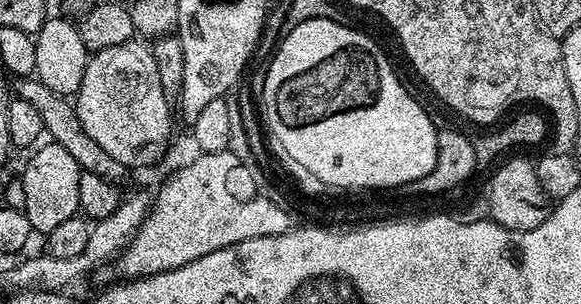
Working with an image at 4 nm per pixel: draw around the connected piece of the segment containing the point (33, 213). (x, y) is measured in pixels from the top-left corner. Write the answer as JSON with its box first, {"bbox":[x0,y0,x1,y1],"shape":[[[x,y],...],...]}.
{"bbox":[21,143,81,235],"shape":[[[54,143],[46,144],[40,144],[30,154],[32,157],[28,159],[27,166],[21,172],[26,196],[23,212],[26,213],[32,230],[39,235],[46,235],[53,231],[53,227],[58,227],[60,223],[65,223],[65,219],[79,213],[77,183],[81,170],[77,159],[73,159],[73,155],[65,151],[65,147]]]}

